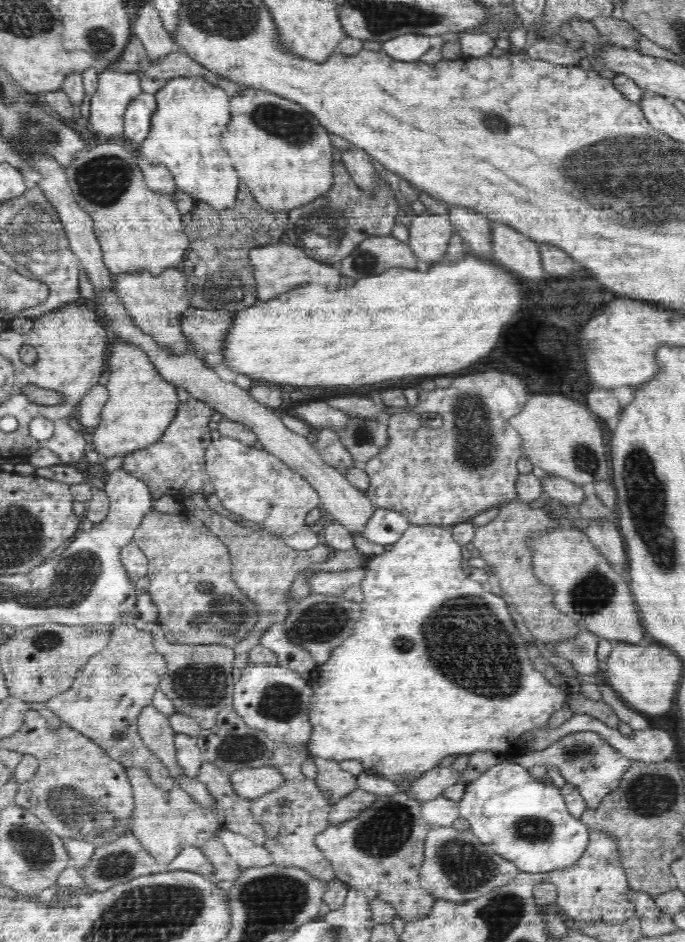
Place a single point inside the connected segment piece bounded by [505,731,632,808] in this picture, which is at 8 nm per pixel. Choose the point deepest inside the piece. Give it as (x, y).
(588, 762)

